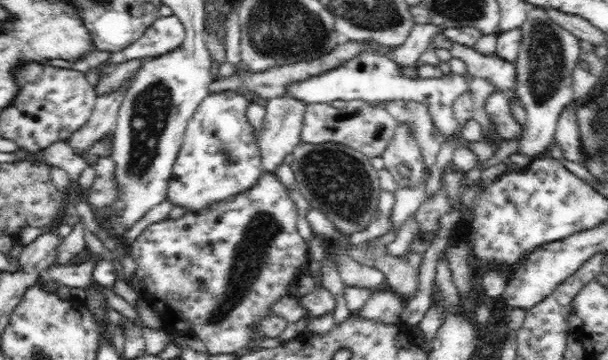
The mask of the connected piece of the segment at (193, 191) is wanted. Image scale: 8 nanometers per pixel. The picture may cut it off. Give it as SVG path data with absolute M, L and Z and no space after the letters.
M224 90L224 92L209 93L198 105L187 122L183 143L171 170L167 200L174 206L182 206L189 211L188 213L198 213L212 204L232 199L232 196L252 188L259 180L264 170L257 143L257 132L246 116L249 103L241 94L233 90Z

